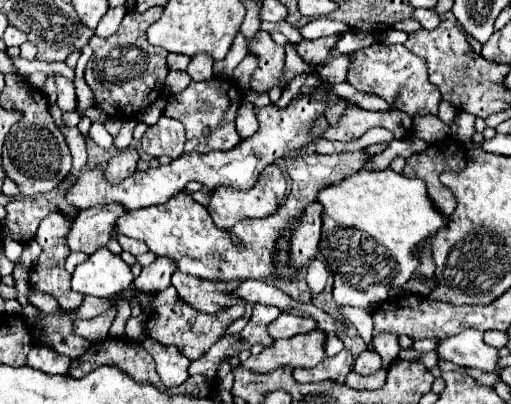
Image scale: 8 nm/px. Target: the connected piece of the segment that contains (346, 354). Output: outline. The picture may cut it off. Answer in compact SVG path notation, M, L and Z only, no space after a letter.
M344 349L336 357L324 357L312 369L296 369L296 371L292 371L292 377L298 383L316 383L316 381L344 383L344 377L352 369L352 363L354 363L352 353L348 349Z

